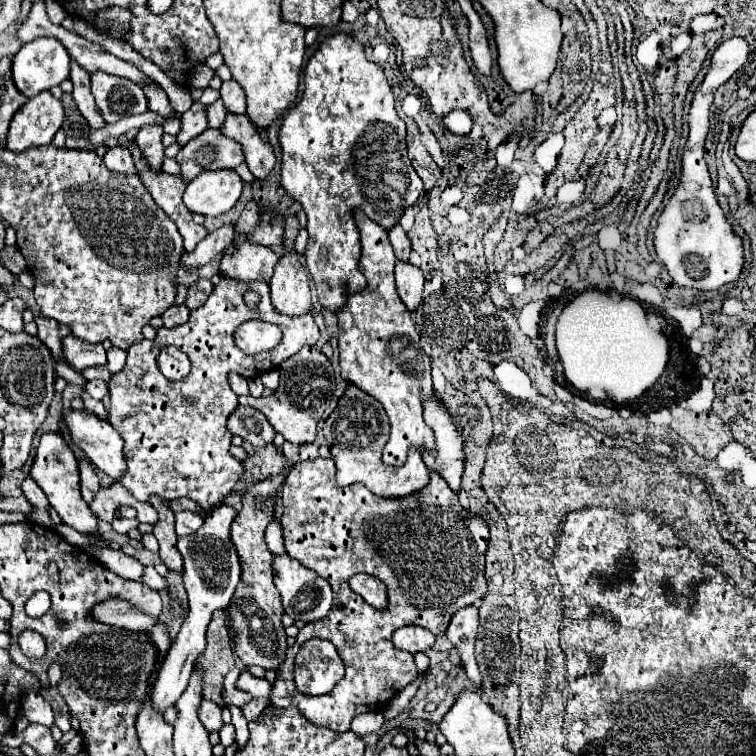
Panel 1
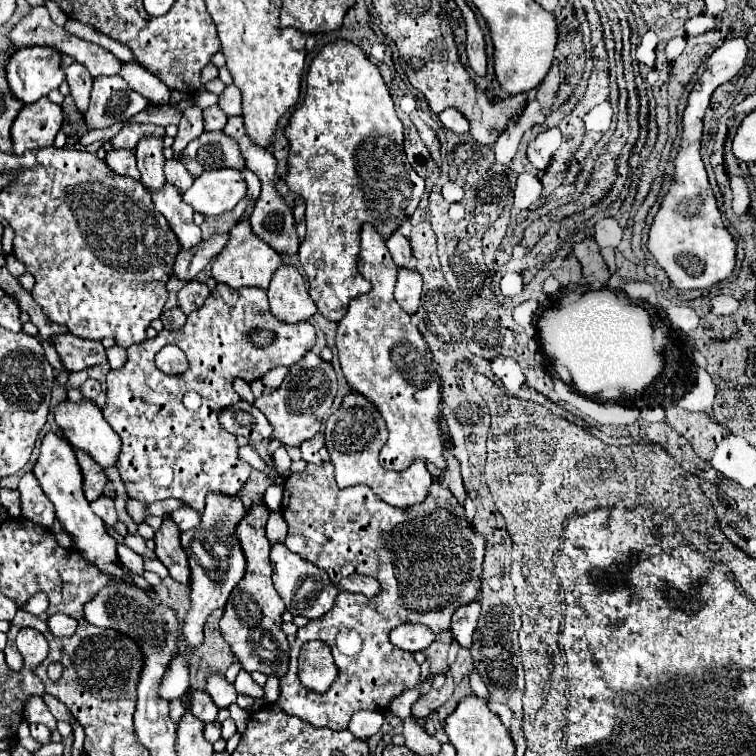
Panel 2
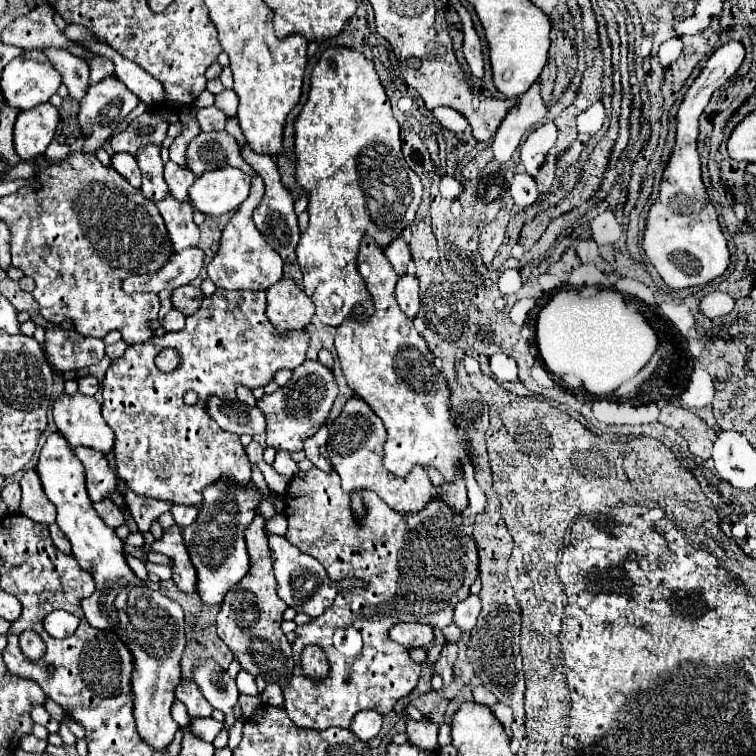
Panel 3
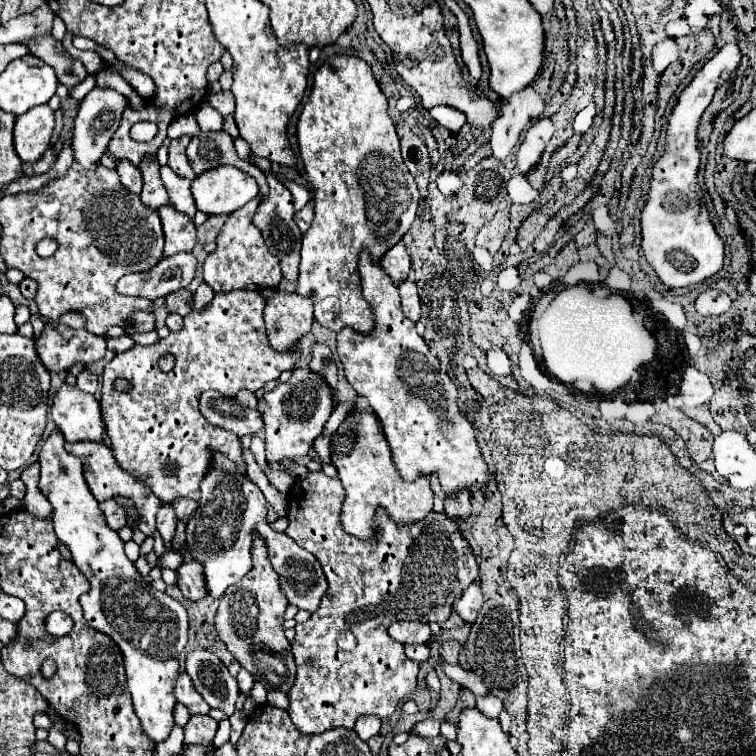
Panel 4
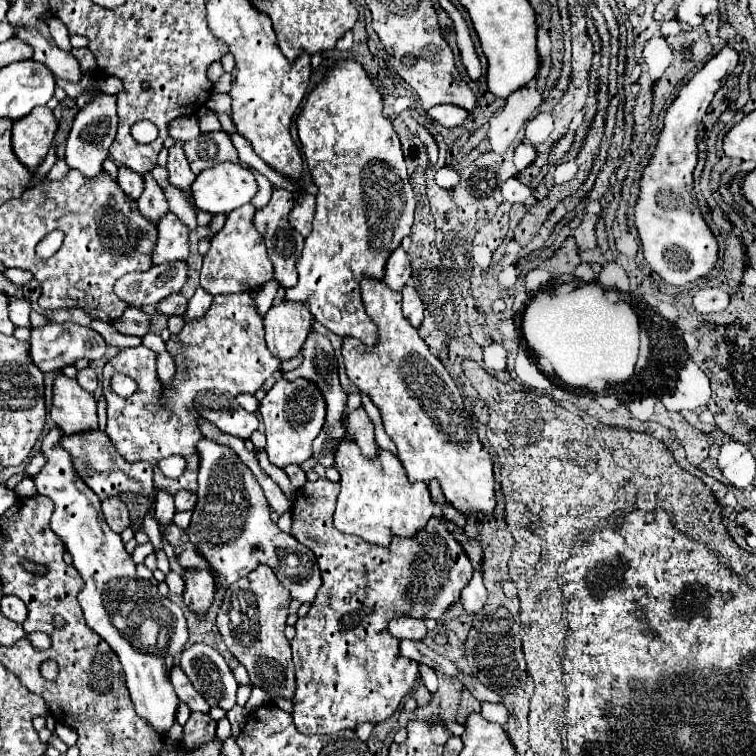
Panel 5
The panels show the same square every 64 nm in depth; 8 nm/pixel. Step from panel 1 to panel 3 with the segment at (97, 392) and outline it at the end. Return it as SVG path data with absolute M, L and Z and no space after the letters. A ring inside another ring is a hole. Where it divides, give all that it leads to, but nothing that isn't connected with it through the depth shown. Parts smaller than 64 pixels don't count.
M86 374L86 376L80 376L78 378L78 390L86 396L94 396L98 392L98 380L92 376L92 374Z

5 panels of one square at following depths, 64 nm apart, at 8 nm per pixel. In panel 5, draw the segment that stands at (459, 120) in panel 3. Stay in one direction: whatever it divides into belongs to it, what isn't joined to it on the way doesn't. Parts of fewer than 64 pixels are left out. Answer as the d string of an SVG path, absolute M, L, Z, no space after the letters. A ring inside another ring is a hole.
M450 104L434 106L434 108L428 110L428 114L430 114L436 122L440 122L442 126L446 126L446 128L456 128L456 126L460 126L460 124L464 122L464 118L468 116L468 112L466 112L464 108L460 108L460 106L450 106Z

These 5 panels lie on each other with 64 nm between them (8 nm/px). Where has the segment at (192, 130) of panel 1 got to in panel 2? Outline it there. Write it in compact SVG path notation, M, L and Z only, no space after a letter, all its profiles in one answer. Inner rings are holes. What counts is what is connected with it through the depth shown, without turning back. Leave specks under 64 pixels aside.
M192 104L188 108L182 110L182 120L178 124L178 134L174 138L172 150L174 150L174 158L182 156L182 150L186 148L186 144L194 138L198 138L204 132L204 122L202 122L202 108Z

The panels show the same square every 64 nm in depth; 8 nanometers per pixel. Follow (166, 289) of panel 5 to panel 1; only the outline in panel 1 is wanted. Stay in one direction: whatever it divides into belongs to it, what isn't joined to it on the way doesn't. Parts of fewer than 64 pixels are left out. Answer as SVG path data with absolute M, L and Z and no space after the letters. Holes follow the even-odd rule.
M226 224L218 230L214 230L192 252L182 252L182 256L180 256L182 266L186 270L194 270L194 268L200 268L200 266L208 264L212 258L222 254L232 244L234 234L236 234L236 228L232 224Z

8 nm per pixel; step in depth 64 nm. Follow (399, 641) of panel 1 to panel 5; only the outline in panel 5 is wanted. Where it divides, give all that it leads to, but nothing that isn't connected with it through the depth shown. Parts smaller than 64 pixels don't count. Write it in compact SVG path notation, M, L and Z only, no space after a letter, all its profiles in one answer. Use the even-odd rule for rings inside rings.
M400 616L390 620L388 630L394 638L402 640L402 638L410 638L410 640L422 640L426 634L426 626L424 620L420 618L412 618L412 616Z

